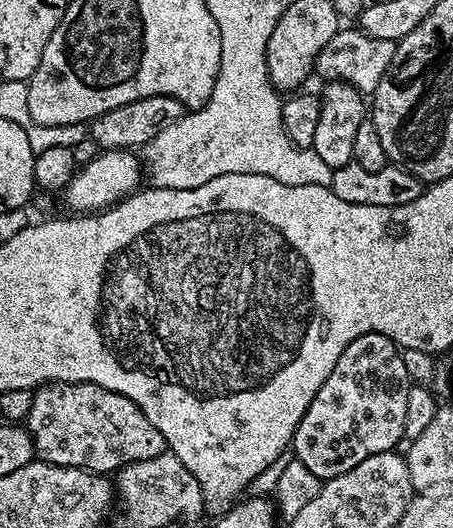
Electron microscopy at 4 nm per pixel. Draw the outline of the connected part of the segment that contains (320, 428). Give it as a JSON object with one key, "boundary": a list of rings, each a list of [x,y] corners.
{"boundary":[[[376,333],[356,337],[336,361],[336,369],[328,373],[328,381],[320,385],[312,405],[308,405],[294,434],[293,458],[325,481],[356,469],[360,461],[368,461],[376,453],[395,450],[406,433],[404,417],[408,414],[411,386],[398,344]]]}

